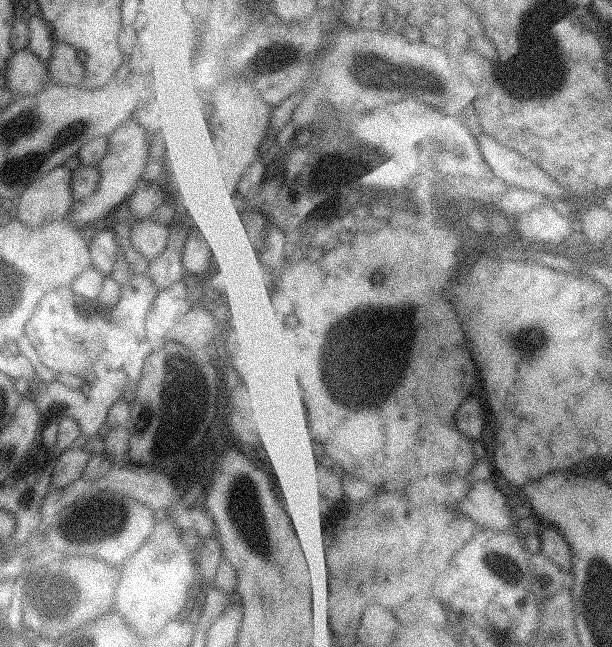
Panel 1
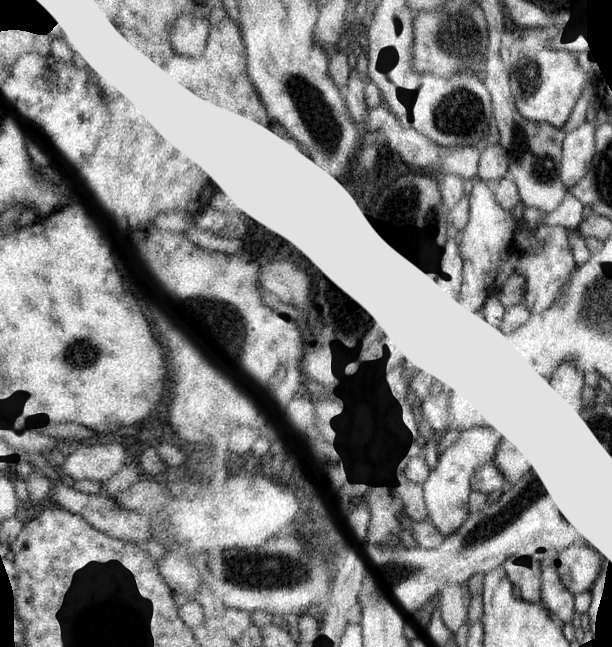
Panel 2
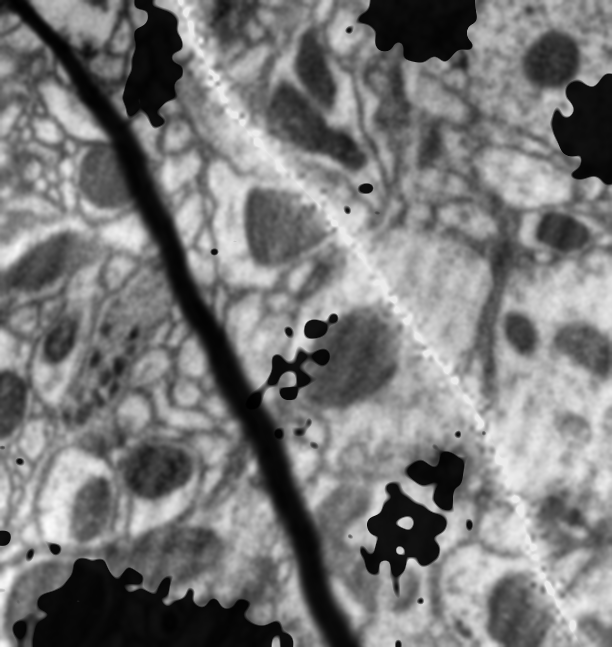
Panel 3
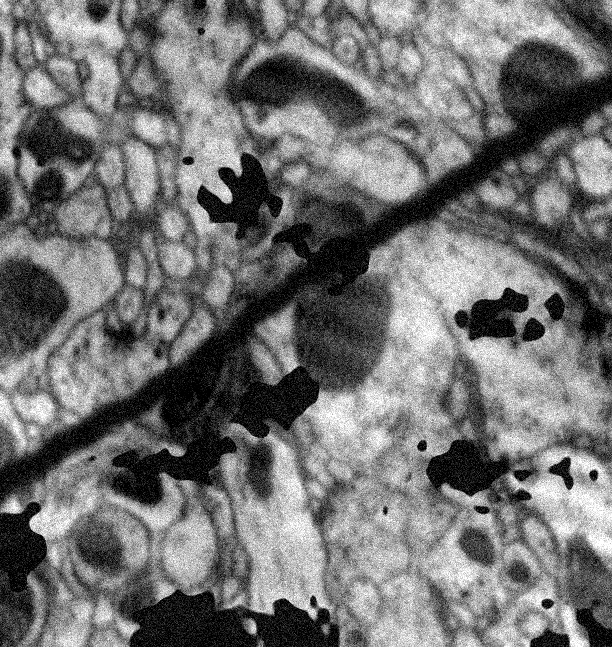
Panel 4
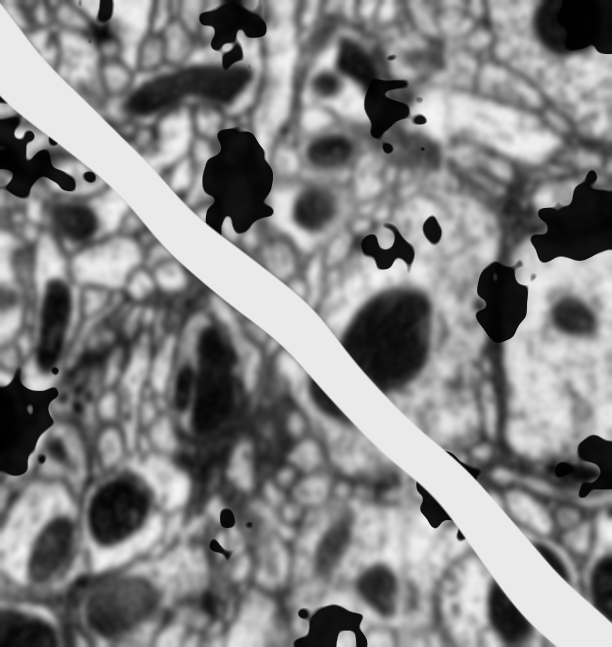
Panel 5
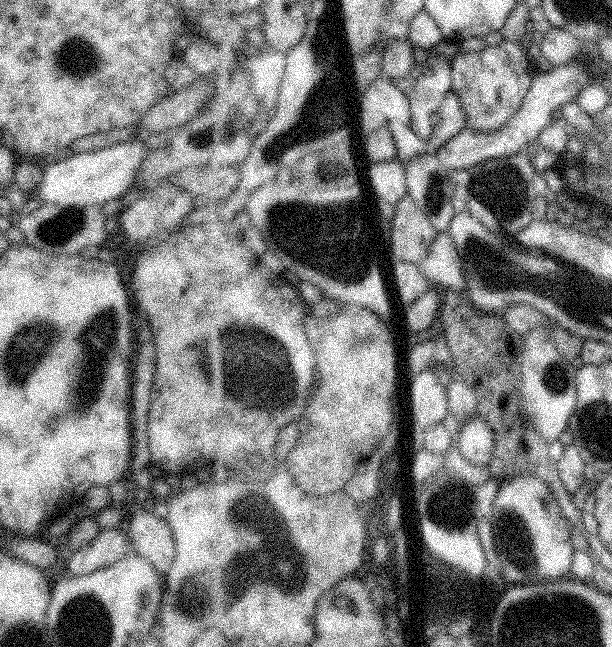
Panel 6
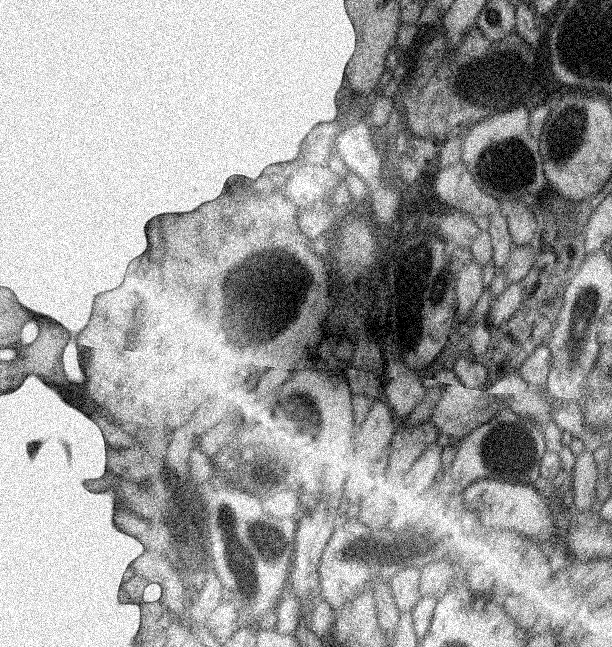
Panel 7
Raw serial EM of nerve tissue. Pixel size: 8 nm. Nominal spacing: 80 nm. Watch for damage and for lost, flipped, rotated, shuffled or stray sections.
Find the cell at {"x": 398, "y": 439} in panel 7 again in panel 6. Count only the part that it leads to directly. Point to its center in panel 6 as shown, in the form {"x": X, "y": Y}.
{"x": 413, "y": 234}

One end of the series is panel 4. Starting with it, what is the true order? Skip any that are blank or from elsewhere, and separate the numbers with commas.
4, 1, 2, 5, 7, 3, 6

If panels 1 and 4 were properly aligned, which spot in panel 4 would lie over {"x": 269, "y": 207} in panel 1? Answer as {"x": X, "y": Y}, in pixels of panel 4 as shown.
{"x": 258, "y": 246}

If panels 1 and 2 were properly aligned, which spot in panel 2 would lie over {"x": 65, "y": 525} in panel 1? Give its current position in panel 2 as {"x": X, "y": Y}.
{"x": 476, "y": 107}

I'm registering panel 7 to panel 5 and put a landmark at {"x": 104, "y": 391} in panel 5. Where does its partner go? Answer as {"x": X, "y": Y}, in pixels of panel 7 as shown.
{"x": 532, "y": 271}

